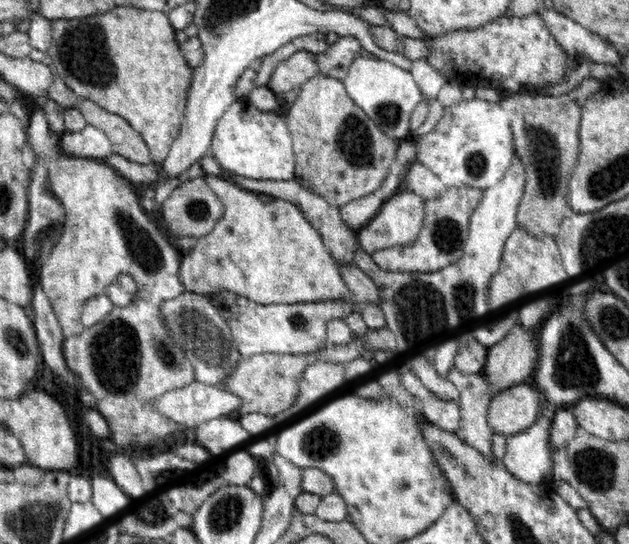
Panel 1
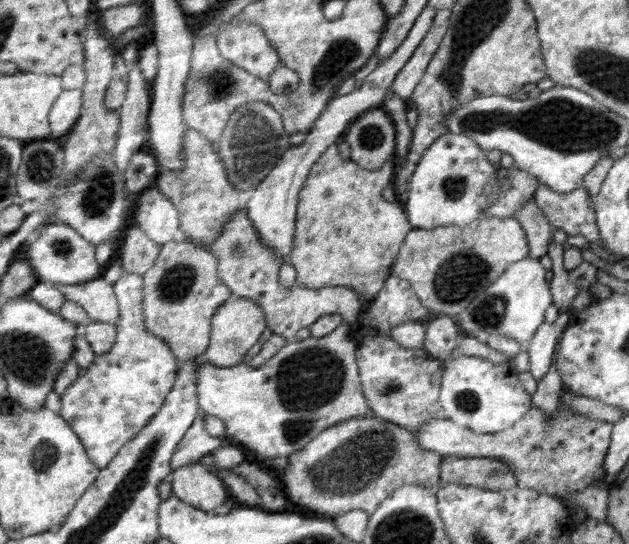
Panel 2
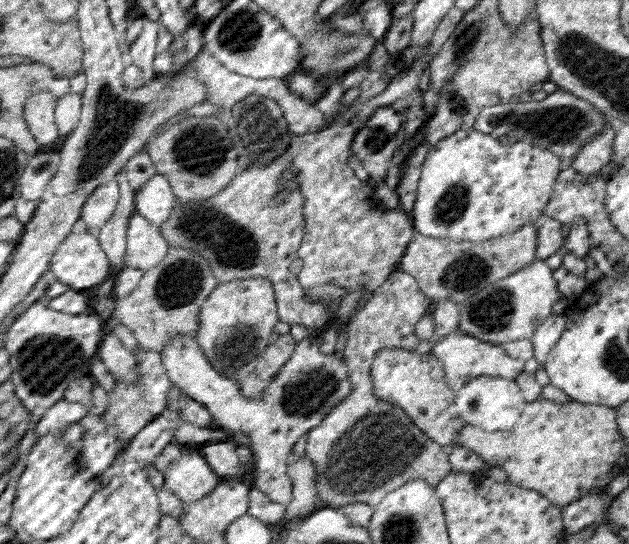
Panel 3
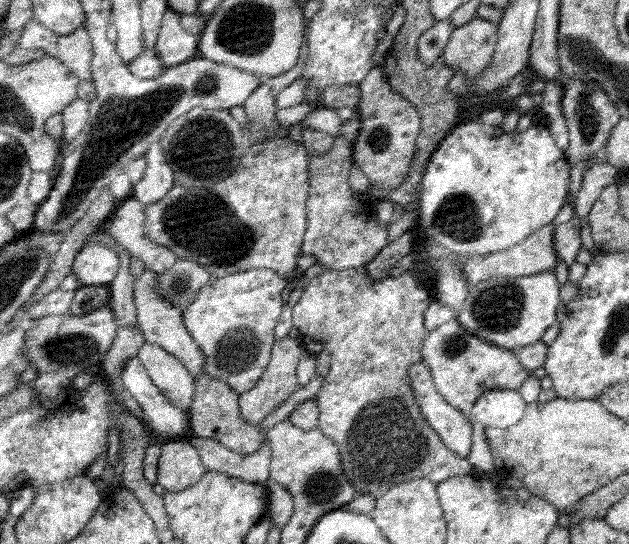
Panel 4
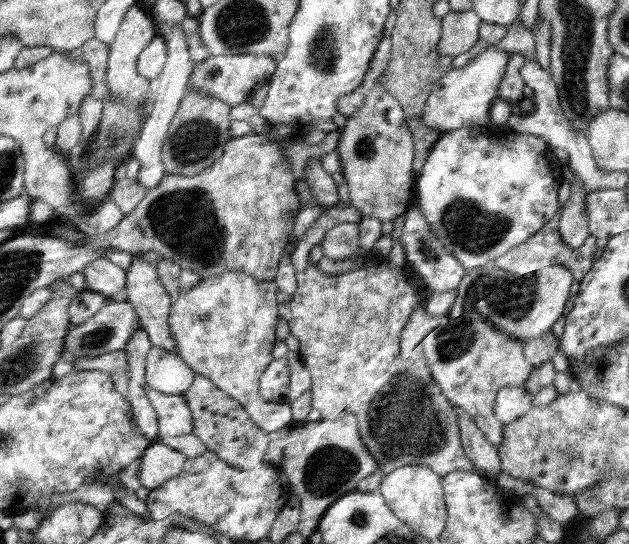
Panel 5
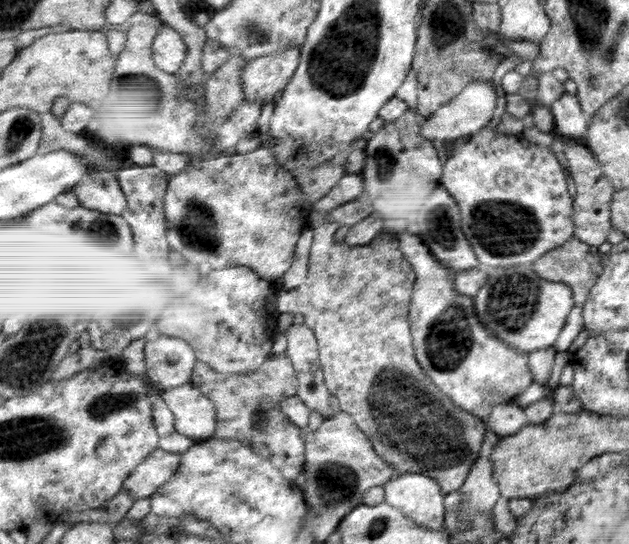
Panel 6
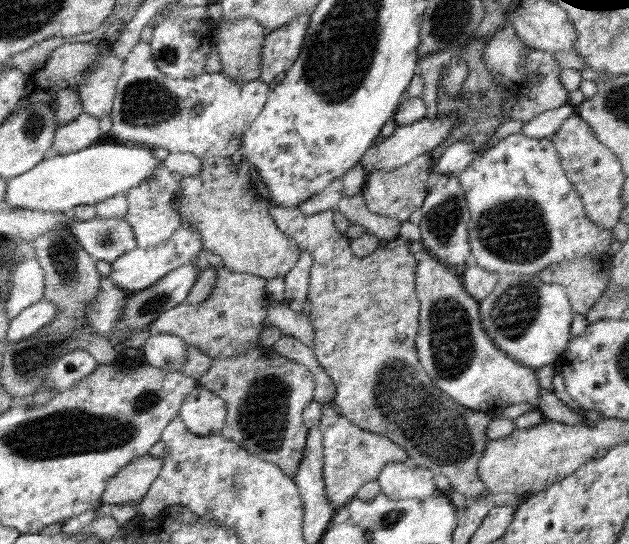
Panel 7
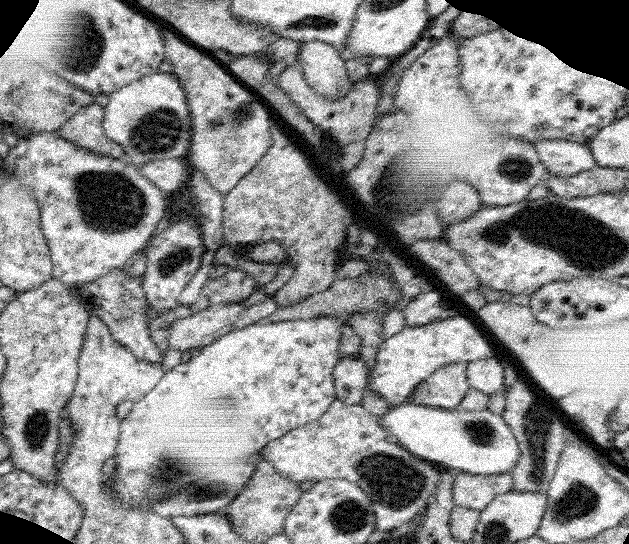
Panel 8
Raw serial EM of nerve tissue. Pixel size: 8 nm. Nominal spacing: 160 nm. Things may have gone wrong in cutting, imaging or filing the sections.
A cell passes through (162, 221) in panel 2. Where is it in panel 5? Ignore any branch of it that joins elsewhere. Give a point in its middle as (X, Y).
(171, 86)

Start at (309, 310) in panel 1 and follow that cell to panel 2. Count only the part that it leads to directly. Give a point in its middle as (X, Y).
(272, 207)

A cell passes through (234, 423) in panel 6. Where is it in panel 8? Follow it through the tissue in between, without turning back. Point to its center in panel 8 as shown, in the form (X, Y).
(384, 204)

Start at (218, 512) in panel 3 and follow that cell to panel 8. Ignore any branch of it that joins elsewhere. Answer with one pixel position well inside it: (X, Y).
(505, 170)

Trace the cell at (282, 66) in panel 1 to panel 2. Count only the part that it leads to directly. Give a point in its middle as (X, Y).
(535, 221)

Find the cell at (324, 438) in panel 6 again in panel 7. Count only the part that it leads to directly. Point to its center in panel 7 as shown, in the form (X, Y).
(352, 457)

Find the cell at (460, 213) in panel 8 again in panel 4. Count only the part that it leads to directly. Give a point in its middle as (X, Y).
(161, 415)

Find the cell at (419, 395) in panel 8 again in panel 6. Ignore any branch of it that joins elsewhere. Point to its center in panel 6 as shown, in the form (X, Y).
(145, 188)

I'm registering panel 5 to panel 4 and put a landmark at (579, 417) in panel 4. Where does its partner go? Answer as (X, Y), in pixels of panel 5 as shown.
(584, 409)

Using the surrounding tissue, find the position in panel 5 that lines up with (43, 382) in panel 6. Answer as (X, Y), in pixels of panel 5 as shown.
(46, 379)

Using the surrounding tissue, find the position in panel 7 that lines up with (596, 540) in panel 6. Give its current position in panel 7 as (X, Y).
(596, 537)

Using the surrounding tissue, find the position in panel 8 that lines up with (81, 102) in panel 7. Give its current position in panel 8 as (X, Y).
(455, 517)

